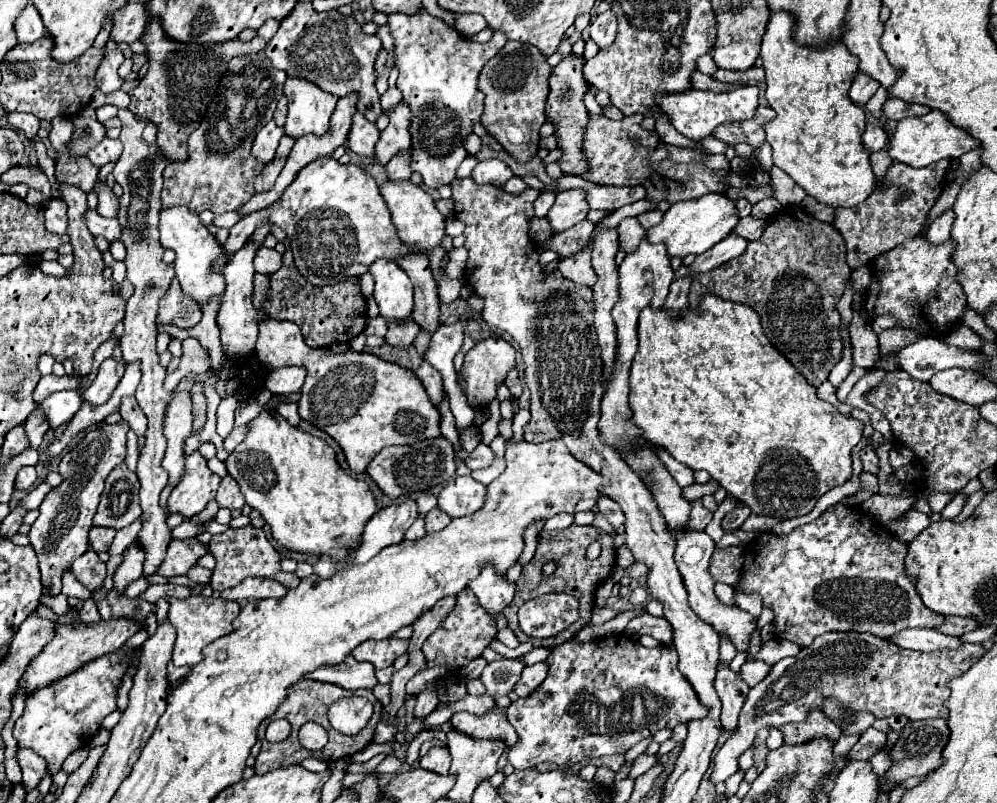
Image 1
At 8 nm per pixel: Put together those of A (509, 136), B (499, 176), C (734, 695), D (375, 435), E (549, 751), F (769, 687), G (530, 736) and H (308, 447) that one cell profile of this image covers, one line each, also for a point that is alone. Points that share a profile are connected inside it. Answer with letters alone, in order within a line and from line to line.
A
B
C
D
E G
F
H

